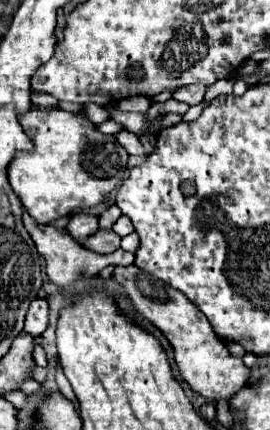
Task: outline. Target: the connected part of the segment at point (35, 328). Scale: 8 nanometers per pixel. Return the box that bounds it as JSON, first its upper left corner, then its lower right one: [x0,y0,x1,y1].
[25,299,49,337]

